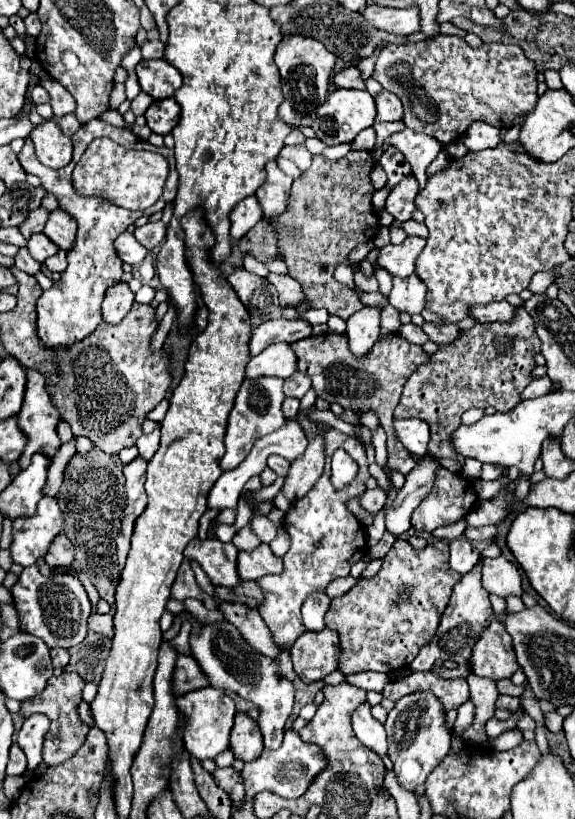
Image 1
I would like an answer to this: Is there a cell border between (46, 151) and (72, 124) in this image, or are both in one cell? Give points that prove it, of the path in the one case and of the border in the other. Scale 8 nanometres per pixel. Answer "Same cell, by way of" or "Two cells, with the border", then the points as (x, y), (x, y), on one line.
Two cells, with the border (50, 120), (56, 122), (56, 124), (62, 129), (62, 132), (64, 134), (67, 134), (70, 138), (72, 138)

